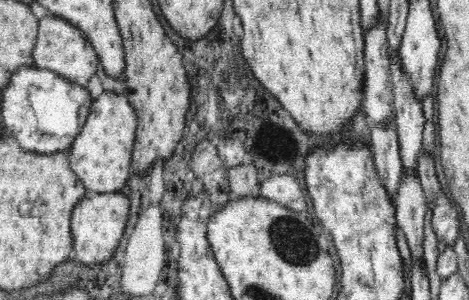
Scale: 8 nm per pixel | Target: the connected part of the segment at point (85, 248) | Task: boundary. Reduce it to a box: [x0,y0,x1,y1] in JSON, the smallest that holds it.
[71,191,129,267]

